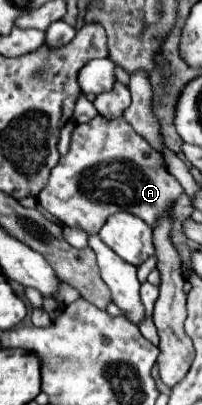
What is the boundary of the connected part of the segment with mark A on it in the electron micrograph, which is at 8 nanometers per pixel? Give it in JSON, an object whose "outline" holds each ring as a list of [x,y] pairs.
{"outline":[[[101,115],[91,123],[77,125],[69,153],[51,171],[49,185],[41,191],[39,203],[67,227],[79,227],[89,235],[99,233],[109,215],[127,211],[155,225],[157,217],[171,209],[181,195],[179,181],[165,171],[159,151],[155,151],[125,119],[107,121]]]}

